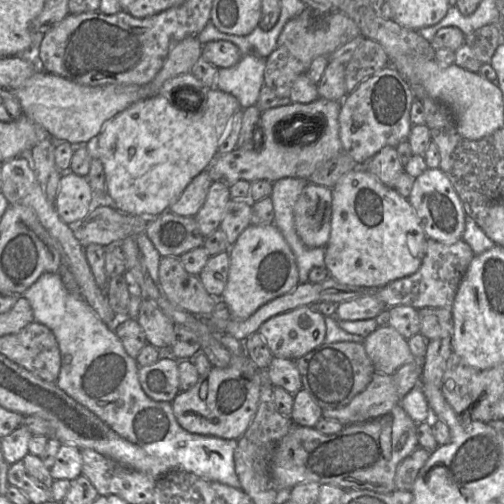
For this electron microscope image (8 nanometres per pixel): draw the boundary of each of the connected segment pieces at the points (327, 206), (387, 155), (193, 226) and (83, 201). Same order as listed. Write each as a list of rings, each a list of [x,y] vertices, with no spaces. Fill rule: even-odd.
[[[309,183],[294,207],[294,224],[308,247],[326,247],[332,218],[332,188]]]
[[[392,146],[383,147],[363,165],[358,165],[377,177],[384,185],[393,188],[398,176],[404,172],[397,149]]]
[[[170,210],[151,218],[145,233],[162,257],[180,257],[203,246],[205,240],[195,217],[180,216]]]
[[[66,171],[62,173],[54,201],[60,218],[74,227],[81,222],[95,204],[95,195],[84,176]]]

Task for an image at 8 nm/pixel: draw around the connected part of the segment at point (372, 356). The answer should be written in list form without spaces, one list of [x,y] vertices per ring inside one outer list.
[[[391,326],[378,327],[365,337],[363,346],[376,372],[381,374],[394,375],[400,367],[415,360],[407,340]]]

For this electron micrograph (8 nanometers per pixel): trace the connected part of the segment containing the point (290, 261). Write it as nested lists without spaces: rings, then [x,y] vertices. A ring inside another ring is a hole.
[[[250,224],[229,248],[228,280],[221,298],[228,305],[230,318],[245,320],[269,301],[291,292],[299,285],[293,252],[274,225]]]

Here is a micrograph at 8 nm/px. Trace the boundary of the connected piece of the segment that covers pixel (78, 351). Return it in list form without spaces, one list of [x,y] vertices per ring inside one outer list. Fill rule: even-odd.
[[[59,273],[42,274],[21,296],[28,300],[34,321],[47,326],[56,338],[61,365],[55,383],[60,389],[149,454],[174,458],[178,469],[241,488],[234,464],[237,440],[190,433],[179,425],[171,402],[149,398],[139,382],[139,366],[126,353],[114,327],[108,327],[81,295],[69,293]]]

